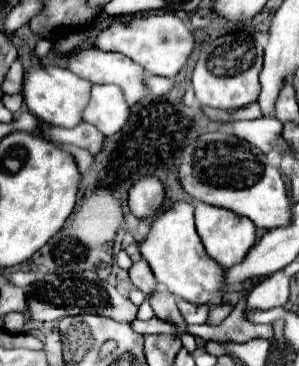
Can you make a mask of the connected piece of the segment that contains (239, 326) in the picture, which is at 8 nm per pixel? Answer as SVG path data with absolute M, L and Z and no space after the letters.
M241 298L231 314L221 324L217 326L207 324L188 325L187 332L204 340L221 342L244 343L257 337L267 338L272 340L272 347L276 347L272 326L269 324L257 325L249 323L244 315L245 307L246 298Z

